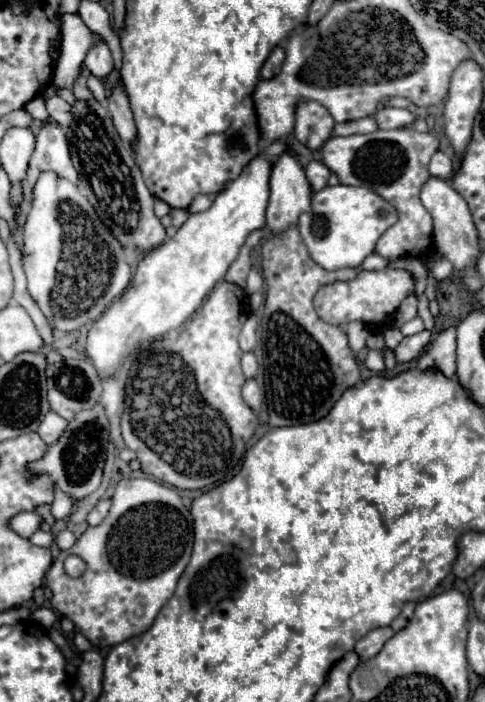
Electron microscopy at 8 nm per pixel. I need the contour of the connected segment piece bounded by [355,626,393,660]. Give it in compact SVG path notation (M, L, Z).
M389 626L385 628L375 628L369 634L365 634L357 644L355 644L355 652L361 658L373 658L375 654L379 654L379 650L383 648L383 644L393 636L393 630Z

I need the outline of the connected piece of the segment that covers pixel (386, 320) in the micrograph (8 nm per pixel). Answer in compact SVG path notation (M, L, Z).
M383 268L379 272L361 270L355 280L321 286L313 298L313 304L319 318L335 326L345 326L347 322L353 322L353 320L361 320L367 326L379 326L379 324L387 326L391 324L399 304L413 292L415 292L413 274L403 268Z

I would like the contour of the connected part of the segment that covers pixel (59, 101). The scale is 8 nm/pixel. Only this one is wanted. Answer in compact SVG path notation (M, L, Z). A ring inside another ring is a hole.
M51 96L51 98L45 98L45 106L47 106L47 112L49 112L49 118L61 126L67 126L69 120L71 120L71 114L69 114L69 104L63 100L63 98L57 98L57 96Z

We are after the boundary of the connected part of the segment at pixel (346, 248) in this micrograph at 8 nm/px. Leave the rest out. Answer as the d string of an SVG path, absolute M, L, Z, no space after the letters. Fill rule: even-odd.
M335 184L335 186L325 186L323 190L317 190L311 198L311 210L303 212L299 216L299 234L303 238L303 242L309 248L311 258L325 270L339 270L339 268L347 268L353 266L357 268L369 254L373 254L375 244L379 240L379 236L391 228L391 224L395 224L397 220L397 212L395 206L387 204L387 200L383 200L377 192L371 192L369 188L355 188L355 186L347 186L347 184Z

